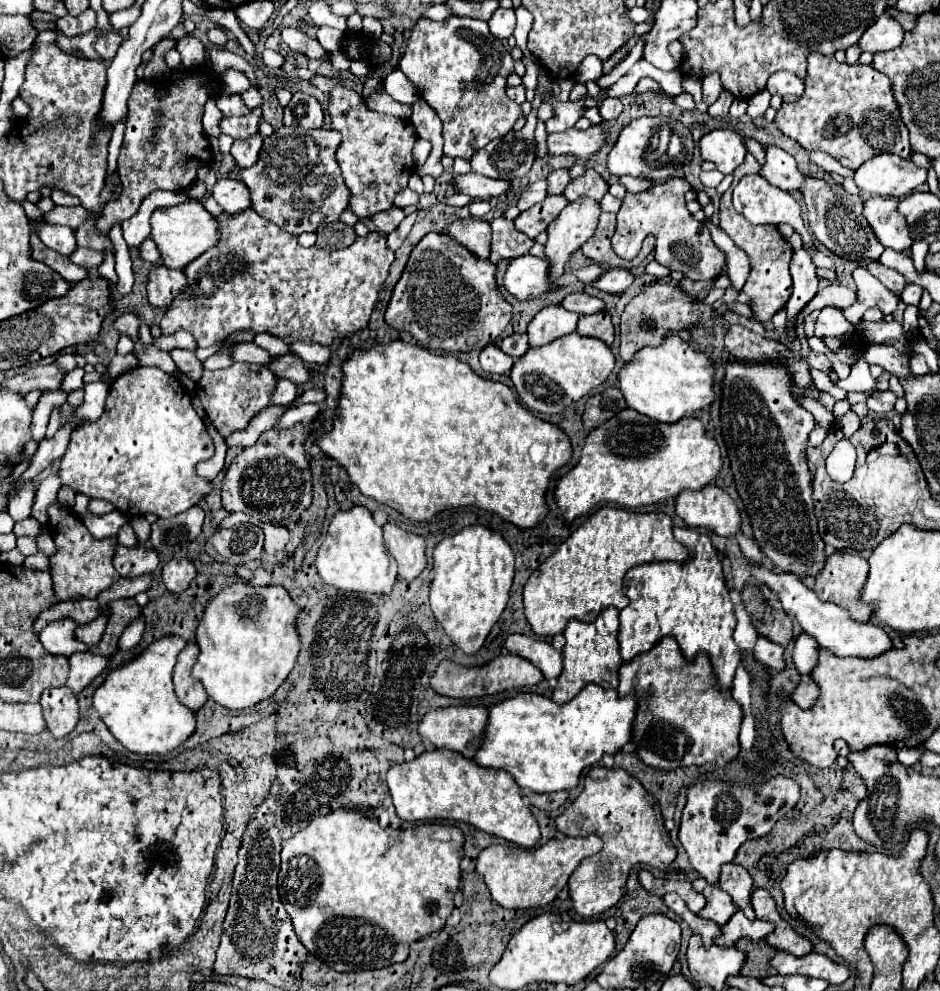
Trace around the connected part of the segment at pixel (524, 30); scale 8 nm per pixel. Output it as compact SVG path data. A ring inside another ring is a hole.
M523 5L515 10L515 14L516 27L513 36L516 39L516 45L522 50L524 56L528 56L531 59L538 61L537 56L527 48L527 38L532 28L533 16Z

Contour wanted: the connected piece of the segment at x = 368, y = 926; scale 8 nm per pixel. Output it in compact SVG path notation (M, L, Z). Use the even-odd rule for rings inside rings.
M336 809L320 819L314 819L306 829L298 831L292 839L282 843L282 865L278 873L278 891L282 897L282 903L292 919L294 931L300 939L300 943L316 955L320 961L330 965L336 971L364 971L364 969L380 969L388 967L392 963L400 963L408 957L408 947L412 941L422 939L430 935L432 931L438 931L444 927L448 915L454 909L452 895L458 889L458 879L460 879L460 849L462 849L464 837L458 827L452 825L438 825L438 823L426 823L414 829L384 829L376 819L370 819L362 813L356 811L346 811L346 809Z

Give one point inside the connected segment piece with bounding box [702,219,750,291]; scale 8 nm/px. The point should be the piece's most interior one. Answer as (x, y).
(738, 264)

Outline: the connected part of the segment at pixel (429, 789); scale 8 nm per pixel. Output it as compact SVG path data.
M452 749L424 751L410 763L390 767L386 783L396 807L396 813L404 821L426 819L454 819L478 827L484 833L502 837L520 847L532 849L538 839L538 823L532 811L522 803L520 789L506 771L486 769L472 759Z

